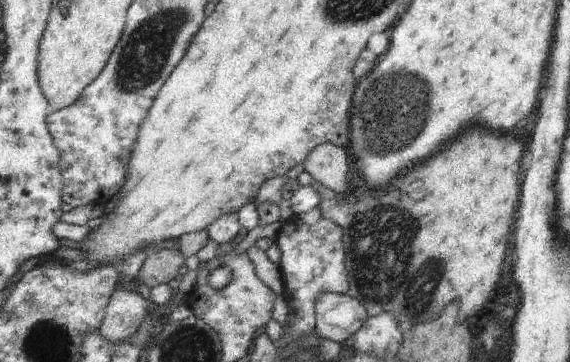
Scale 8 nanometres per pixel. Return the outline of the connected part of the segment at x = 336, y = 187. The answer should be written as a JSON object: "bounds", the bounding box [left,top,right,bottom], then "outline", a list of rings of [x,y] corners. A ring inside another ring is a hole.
{"bounds":[303,143,350,196],"outline":[[[330,143],[317,146],[303,162],[305,171],[314,181],[342,196],[349,194],[350,164],[346,148]]]}

